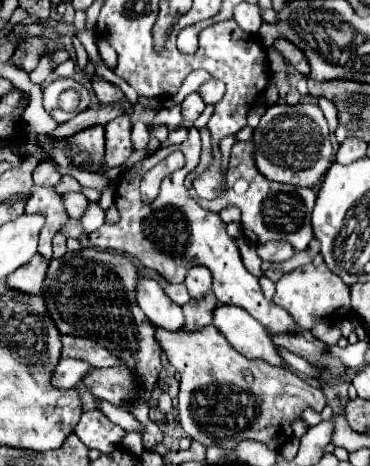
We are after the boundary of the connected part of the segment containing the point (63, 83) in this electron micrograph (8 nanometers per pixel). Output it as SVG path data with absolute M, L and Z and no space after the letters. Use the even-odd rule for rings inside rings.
M58 78L43 89L43 107L51 117L57 119L57 123L65 123L73 117L73 113L61 111L59 105L59 95L63 90L68 89L74 89L81 93L77 111L84 111L91 104L91 97L84 84L76 82L72 78Z

